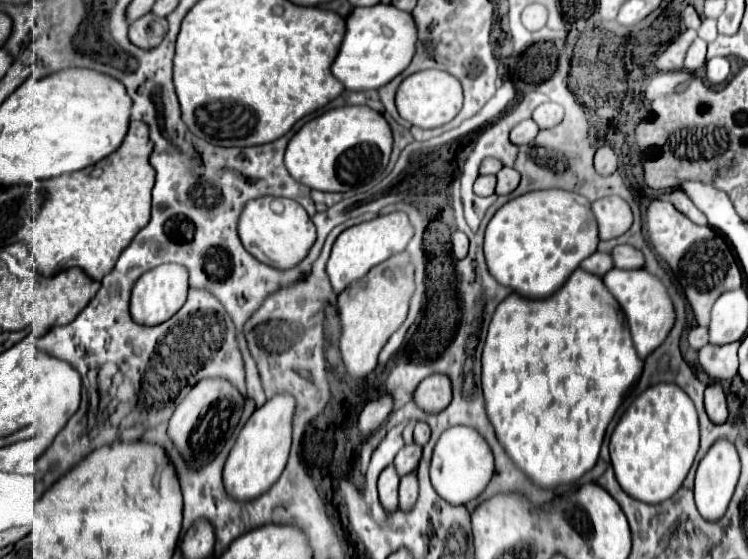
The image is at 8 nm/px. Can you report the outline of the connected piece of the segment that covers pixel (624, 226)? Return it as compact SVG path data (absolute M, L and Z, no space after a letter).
M616 195L602 197L602 199L594 201L592 211L598 221L600 239L620 237L632 227L632 219L634 219L632 209L624 199L616 197Z

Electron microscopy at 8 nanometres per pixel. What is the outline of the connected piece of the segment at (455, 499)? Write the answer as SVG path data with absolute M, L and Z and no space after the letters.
M450 427L440 435L432 455L430 479L432 479L432 487L444 501L448 501L450 505L466 505L486 489L492 475L494 475L492 451L476 429Z

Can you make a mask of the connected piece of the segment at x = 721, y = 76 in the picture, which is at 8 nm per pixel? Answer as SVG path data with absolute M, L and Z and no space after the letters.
M714 57L706 63L706 79L712 83L712 85L718 85L718 83L724 83L726 77L730 73L730 63L726 57Z

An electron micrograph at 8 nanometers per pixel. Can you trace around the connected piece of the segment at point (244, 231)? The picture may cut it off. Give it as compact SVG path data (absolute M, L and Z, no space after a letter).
M274 197L254 199L250 205L244 207L242 219L238 225L238 233L242 245L262 263L276 267L276 269L292 269L296 267L310 251L316 241L316 227L310 221L308 213L302 205L290 199L278 199L278 209L274 207Z

